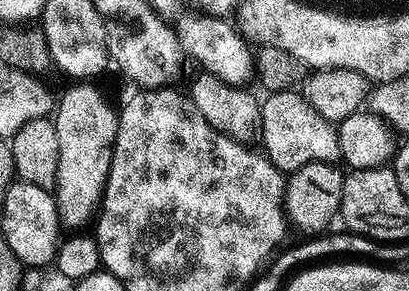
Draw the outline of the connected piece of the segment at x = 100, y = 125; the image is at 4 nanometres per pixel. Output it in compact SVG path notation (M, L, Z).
M80 82L68 89L62 96L59 95L52 121L59 137L60 155L57 164L56 178L52 193L57 206L58 221L66 229L81 229L90 218L95 215L102 193L105 190L108 172L111 168L111 152L118 131L117 111L106 102L101 92L94 84Z

